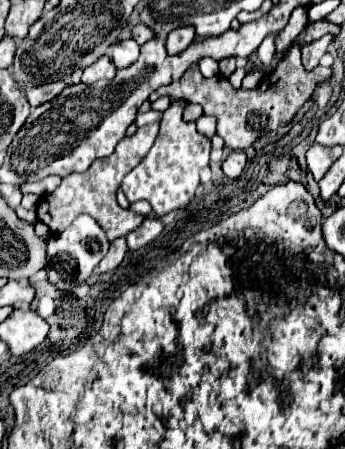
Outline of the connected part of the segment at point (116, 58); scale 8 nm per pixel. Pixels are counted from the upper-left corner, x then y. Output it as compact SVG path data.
M130 37L130 39L118 41L110 55L112 55L112 61L116 63L116 67L124 69L124 67L132 65L140 57L140 45Z

